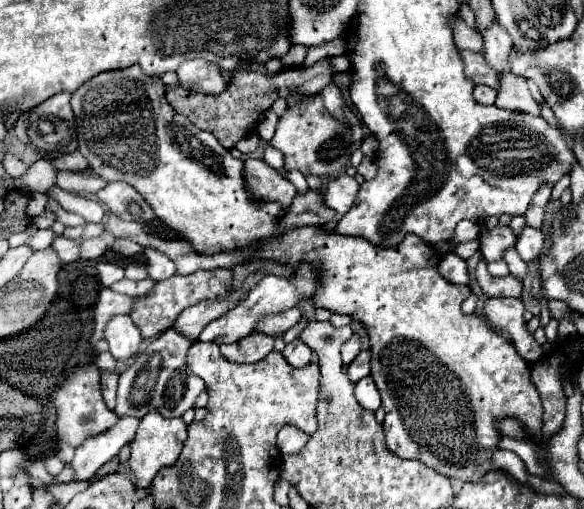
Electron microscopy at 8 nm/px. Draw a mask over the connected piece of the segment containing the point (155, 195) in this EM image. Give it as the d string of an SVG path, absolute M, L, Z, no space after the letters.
M134 64L130 68L124 68L124 70L110 70L110 72L102 72L98 76L94 76L90 82L86 82L84 86L80 86L74 94L72 94L72 110L74 110L74 116L76 116L76 126L78 126L78 150L86 156L86 160L90 162L92 166L92 172L98 174L100 178L106 178L108 182L126 182L130 184L136 192L142 194L142 198L154 208L156 216L166 224L170 226L172 230L176 230L178 234L182 234L182 238L192 246L192 250L196 250L198 254L204 254L204 256L212 256L212 254L218 254L218 252L234 252L234 250L242 250L244 246L246 248L254 248L248 256L248 260L272 260L272 262L278 262L282 266L288 266L292 272L296 272L300 268L300 264L308 264L316 274L318 274L318 288L316 292L312 294L312 304L314 308L326 308L330 312L336 312L336 314L348 314L352 316L354 320L358 320L364 328L366 328L366 334L370 338L370 352L372 352L372 360L370 360L370 352L368 350L362 350L354 360L352 364L348 366L348 378L352 382L358 382L362 378L366 378L368 374L374 378L376 382L376 388L382 396L382 406L386 410L386 418L384 418L384 432L386 432L386 446L390 452L394 452L396 456L404 458L404 460L418 460L422 464L426 464L428 468L436 470L438 474L444 474L448 478L456 478L456 480L462 480L462 482L478 482L480 478L484 478L486 472L490 470L496 470L492 466L492 452L496 450L500 438L502 438L502 432L498 432L496 428L496 422L504 420L504 418L514 418L514 420L520 420L524 430L528 432L530 440L534 440L538 446L546 446L548 438L542 436L542 402L540 402L540 394L530 378L530 368L528 368L528 362L514 350L512 342L508 338L504 338L500 332L494 332L488 322L478 316L478 314L464 314L462 312L462 302L470 296L470 288L464 288L464 286L454 286L450 284L448 280L444 280L438 272L438 264L440 264L440 254L434 246L430 246L428 242L424 242L422 238L418 238L416 234L406 234L406 238L398 244L398 246L392 246L392 248L380 248L380 246L372 246L372 242L368 242L366 238L362 236L342 236L334 230L326 230L322 226L298 226L298 228L286 228L284 232L280 232L280 220L286 216L286 208L282 208L282 204L278 202L260 202L258 198L254 198L252 192L246 190L246 184L244 184L244 162L242 160L236 160L210 132L202 132L200 128L196 128L192 122L188 122L186 116L178 114L172 110L172 106L166 102L166 86L164 82L158 78L158 76L146 76L144 70Z

